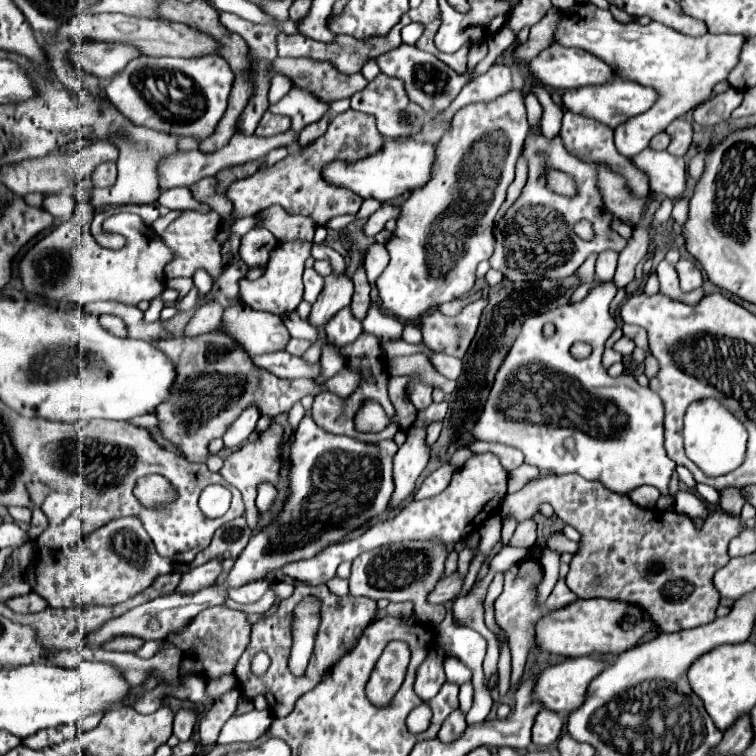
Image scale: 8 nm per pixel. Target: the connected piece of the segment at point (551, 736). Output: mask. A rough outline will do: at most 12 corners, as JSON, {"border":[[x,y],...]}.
{"border":[[542,710],[532,728],[532,744],[556,744],[564,720]]}

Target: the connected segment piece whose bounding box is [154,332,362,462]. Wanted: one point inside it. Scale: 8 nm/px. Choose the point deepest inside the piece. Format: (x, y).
(211, 389)

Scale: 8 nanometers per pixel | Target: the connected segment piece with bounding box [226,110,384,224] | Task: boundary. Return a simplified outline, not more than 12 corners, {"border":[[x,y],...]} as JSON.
{"border":[[336,114],[324,136],[230,184],[232,218],[278,204],[326,224],[362,198],[324,180],[332,160],[382,150],[370,114]]}

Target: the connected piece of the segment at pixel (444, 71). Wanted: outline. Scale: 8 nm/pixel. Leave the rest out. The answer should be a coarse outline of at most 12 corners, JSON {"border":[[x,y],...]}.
{"border":[[400,44],[376,62],[408,96],[444,112],[480,72],[458,74],[430,52]]}

